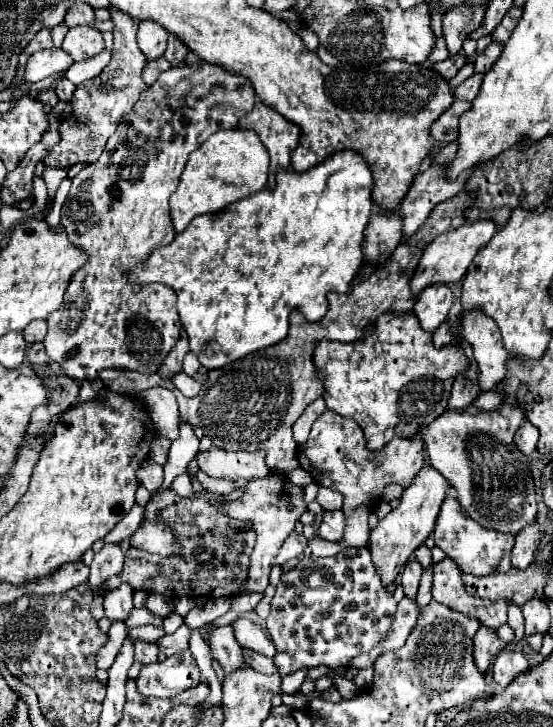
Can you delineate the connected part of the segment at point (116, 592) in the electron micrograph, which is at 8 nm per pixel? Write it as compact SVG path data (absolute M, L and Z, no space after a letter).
M122 583L120 587L106 593L106 597L104 597L104 615L110 619L110 611L126 611L126 599L132 599L132 593L134 593L134 589L126 583Z

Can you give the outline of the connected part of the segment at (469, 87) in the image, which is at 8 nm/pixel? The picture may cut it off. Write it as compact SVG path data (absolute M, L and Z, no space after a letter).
M472 75L472 77L468 77L464 83L460 83L458 87L454 87L454 91L452 91L454 99L474 101L474 97L476 97L476 93L478 93L478 89L480 89L482 77L484 77L484 75Z

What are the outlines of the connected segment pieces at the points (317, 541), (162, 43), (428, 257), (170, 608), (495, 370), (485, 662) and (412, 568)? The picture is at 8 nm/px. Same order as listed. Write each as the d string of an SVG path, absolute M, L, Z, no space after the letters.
M316 536L309 541L304 553L306 553L309 558L330 557L334 555L334 553L342 551L342 547L344 547L344 541L338 541L338 543L329 543L319 536Z
M140 23L138 27L138 47L146 55L146 59L158 59L166 51L168 35L158 27L158 23Z
M474 221L474 223L464 223L458 229L448 231L446 235L438 235L426 249L424 255L410 279L410 289L412 295L418 297L420 291L424 291L430 285L442 283L442 285L450 285L450 283L458 283L464 275L468 265L472 263L472 259L476 257L476 253L494 237L496 233L496 225L494 221Z
M154 591L148 593L148 599L146 599L144 607L146 607L150 613L160 615L162 619L166 619L170 613L174 613L174 603L172 603L166 595L162 595L162 593L154 593Z
M482 311L462 313L462 337L470 343L474 359L478 361L480 391L496 391L506 379L506 349L498 335L494 319L486 319Z
M480 627L472 641L474 641L474 663L480 673L486 673L494 659L504 651L506 643L496 637L496 631L486 631L486 627Z
M412 557L412 559L406 563L406 567L404 567L404 571L402 571L402 581L400 581L400 585L402 585L402 589L404 589L404 595L406 595L408 599L414 599L414 597L416 597L420 577L422 577L422 567L420 567L420 563Z

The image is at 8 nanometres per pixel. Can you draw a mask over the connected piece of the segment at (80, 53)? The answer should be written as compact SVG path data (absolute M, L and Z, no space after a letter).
M72 27L64 37L62 49L70 53L74 61L84 61L104 49L104 39L102 33L94 27Z

